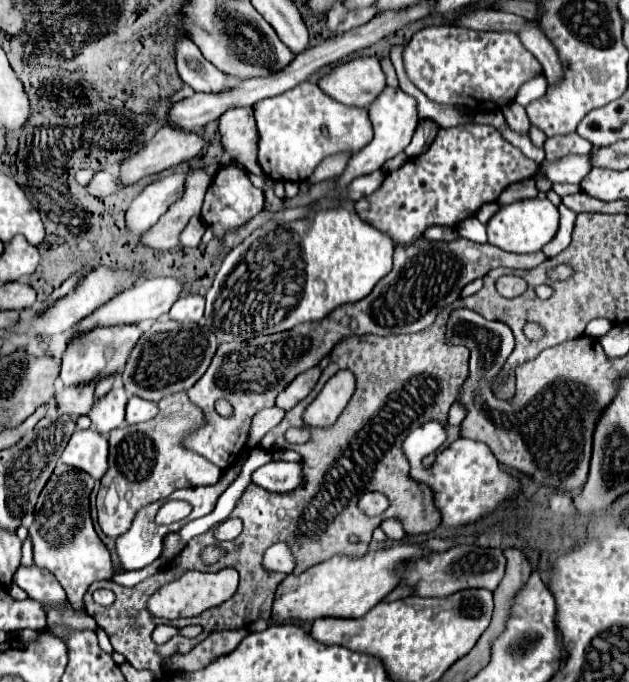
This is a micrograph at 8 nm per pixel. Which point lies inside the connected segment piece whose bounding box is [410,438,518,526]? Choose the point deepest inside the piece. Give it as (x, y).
(468, 482)

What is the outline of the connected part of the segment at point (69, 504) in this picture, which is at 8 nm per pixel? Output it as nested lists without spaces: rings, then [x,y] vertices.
[[[58,464],[38,498],[34,522],[28,528],[34,546],[34,564],[38,568],[50,570],[68,594],[68,602],[74,610],[84,608],[84,594],[88,586],[96,580],[112,580],[116,568],[112,564],[110,552],[98,538],[92,518],[90,518],[90,492],[94,480],[86,472]]]

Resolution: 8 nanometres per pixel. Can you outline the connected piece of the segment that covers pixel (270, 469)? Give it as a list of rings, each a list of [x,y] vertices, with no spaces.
[[[268,462],[252,474],[252,482],[268,492],[288,494],[304,484],[304,470],[300,462]]]

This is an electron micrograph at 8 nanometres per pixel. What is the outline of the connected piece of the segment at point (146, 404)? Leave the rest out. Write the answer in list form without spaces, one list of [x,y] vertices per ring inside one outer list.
[[[132,396],[126,406],[126,422],[138,424],[154,418],[158,414],[158,404],[152,400],[144,400],[140,396]]]

